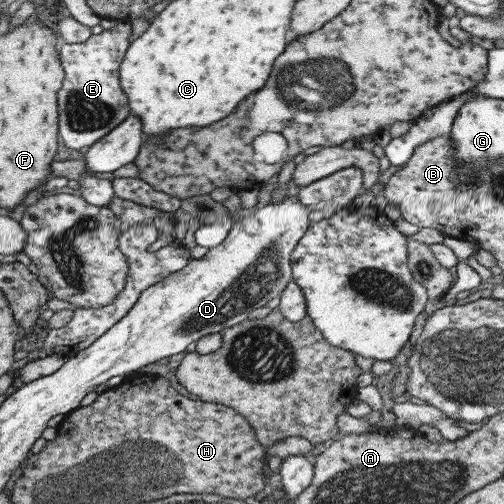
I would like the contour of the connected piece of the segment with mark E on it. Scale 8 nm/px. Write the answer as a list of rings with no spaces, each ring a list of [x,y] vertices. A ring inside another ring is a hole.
[[[117,21],[112,30],[90,34],[83,42],[65,43],[59,48],[58,56],[64,77],[57,92],[57,136],[67,148],[79,150],[83,146],[91,146],[130,114],[118,78],[118,66],[129,46],[130,34],[131,24]]]

